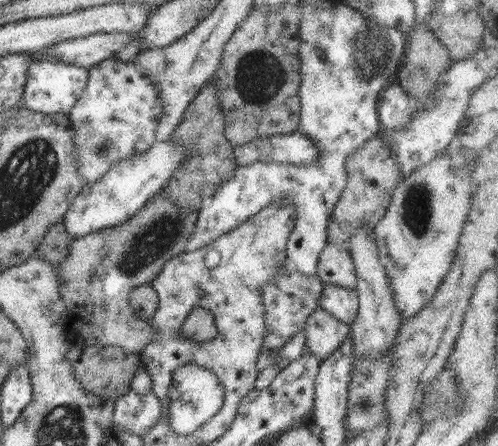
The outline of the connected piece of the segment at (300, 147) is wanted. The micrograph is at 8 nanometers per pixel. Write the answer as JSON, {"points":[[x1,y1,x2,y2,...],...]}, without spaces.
{"points":[[294,131,287,135,267,135,233,147,237,166,256,163,310,165,318,159,318,148,307,134]]}

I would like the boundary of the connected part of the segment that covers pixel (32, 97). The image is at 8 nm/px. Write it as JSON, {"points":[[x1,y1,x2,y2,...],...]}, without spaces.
{"points":[[44,50,30,53,32,63,28,65,28,82,24,86,21,104,24,108,42,114,62,113,69,115,71,108,82,95,89,80,89,71,78,65,54,62]]}

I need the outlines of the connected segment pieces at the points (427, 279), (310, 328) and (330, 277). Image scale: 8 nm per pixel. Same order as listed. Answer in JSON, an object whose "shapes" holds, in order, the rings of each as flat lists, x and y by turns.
{"shapes":[[[462,154,436,156,430,164,419,166,405,176,392,191,391,201,385,215,378,221,373,236,379,252,379,261,384,266,394,294,396,308,408,320,418,314,425,304,432,301,438,285,445,280,455,259,459,238,467,219,472,200,472,166]],[[318,308,305,320,306,346,321,361,327,359,350,335,350,327]],[[327,243,318,257,317,277,322,283,356,289,356,269,350,253,340,245]]]}

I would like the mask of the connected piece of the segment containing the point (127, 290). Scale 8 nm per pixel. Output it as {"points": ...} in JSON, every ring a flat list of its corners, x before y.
{"points":[[163,194,155,195,136,214,118,226,105,228,74,239,69,244,65,257,57,266,60,296,68,316,65,318,67,344,77,349,90,346,119,346,132,353,141,350,157,337,157,328,146,320,138,318,129,303,131,292,140,285,152,284,153,278,161,271,163,264,186,252,186,242,195,232,199,213,191,208,180,209]]}

